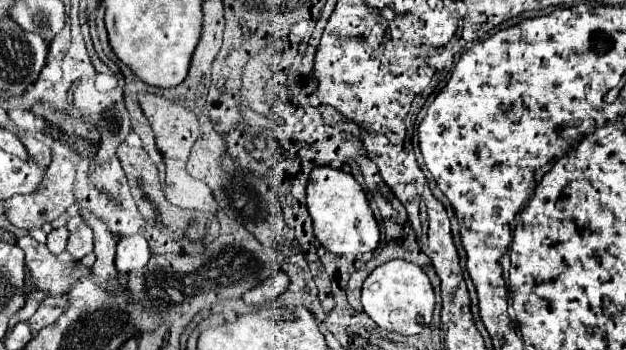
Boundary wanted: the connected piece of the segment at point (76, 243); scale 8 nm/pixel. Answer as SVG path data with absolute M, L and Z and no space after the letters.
M81 223L77 231L73 231L67 239L67 251L75 257L75 259L83 259L87 253L93 251L93 231Z

